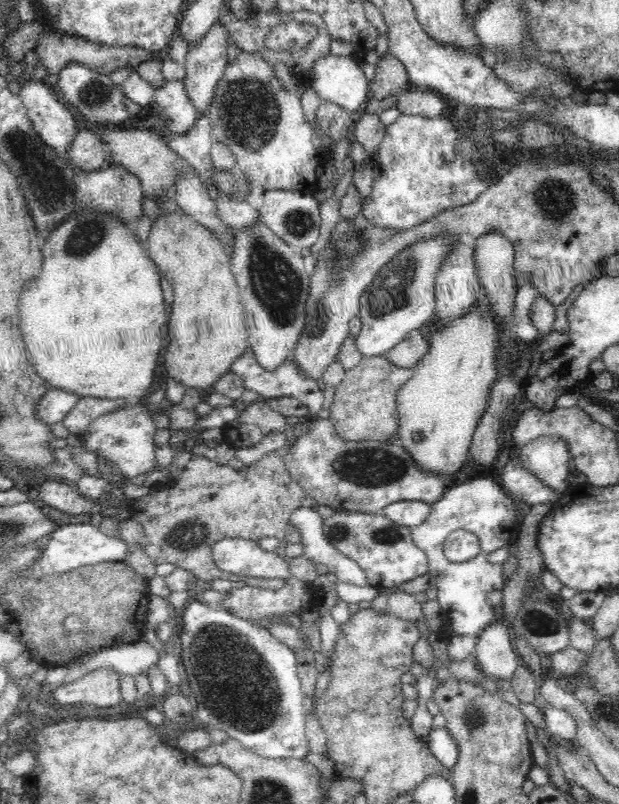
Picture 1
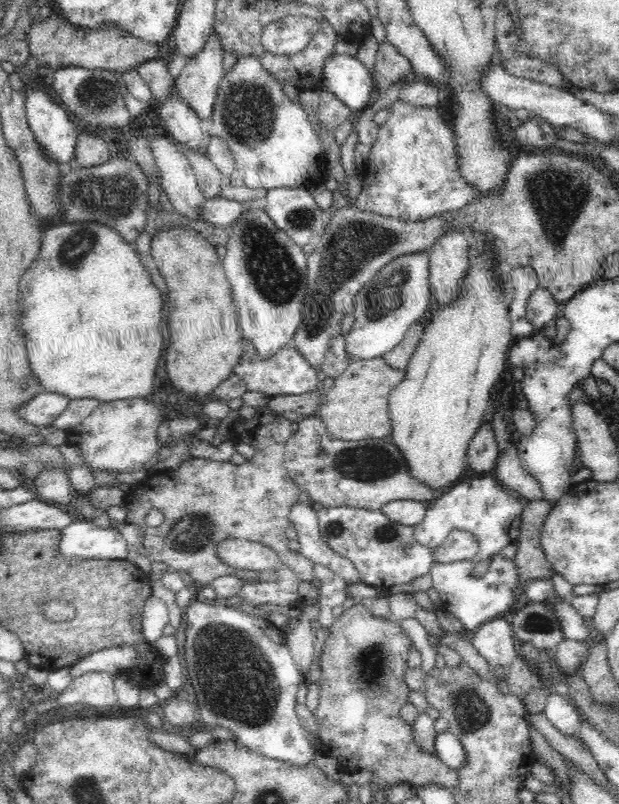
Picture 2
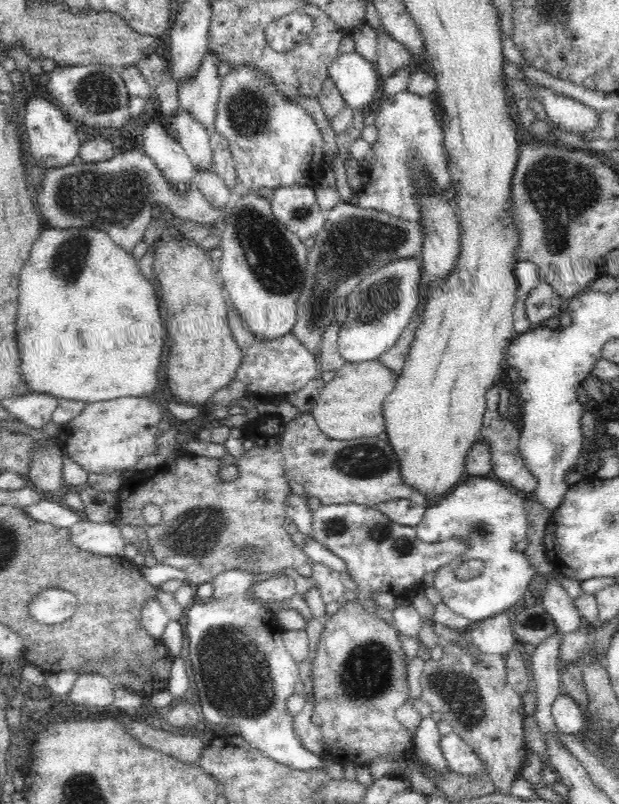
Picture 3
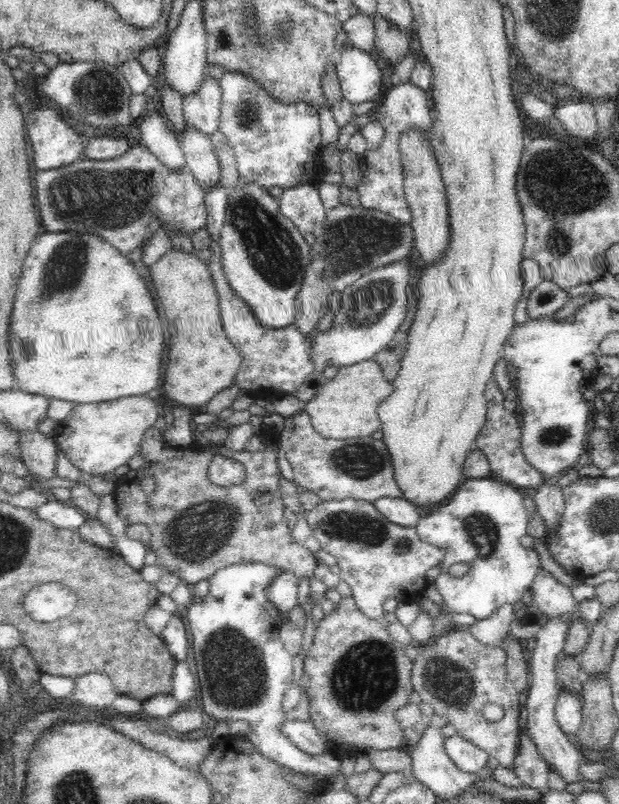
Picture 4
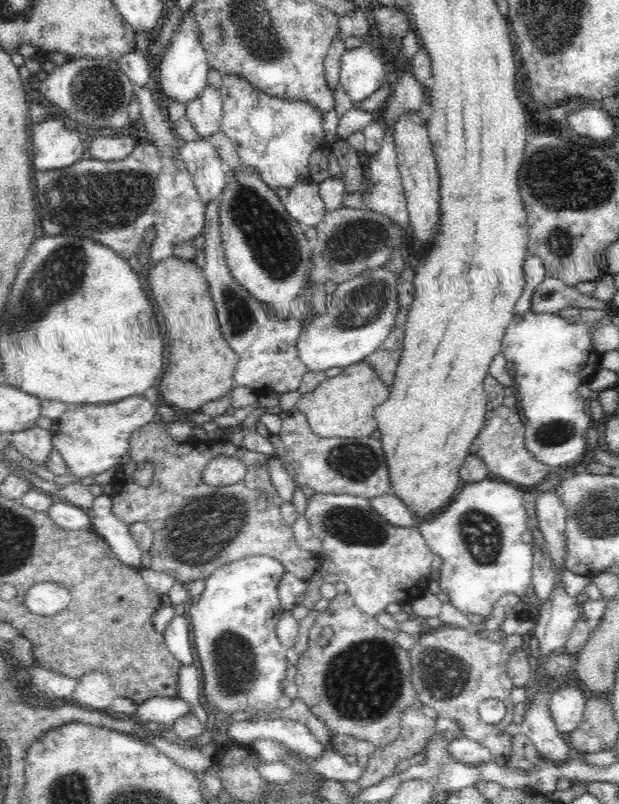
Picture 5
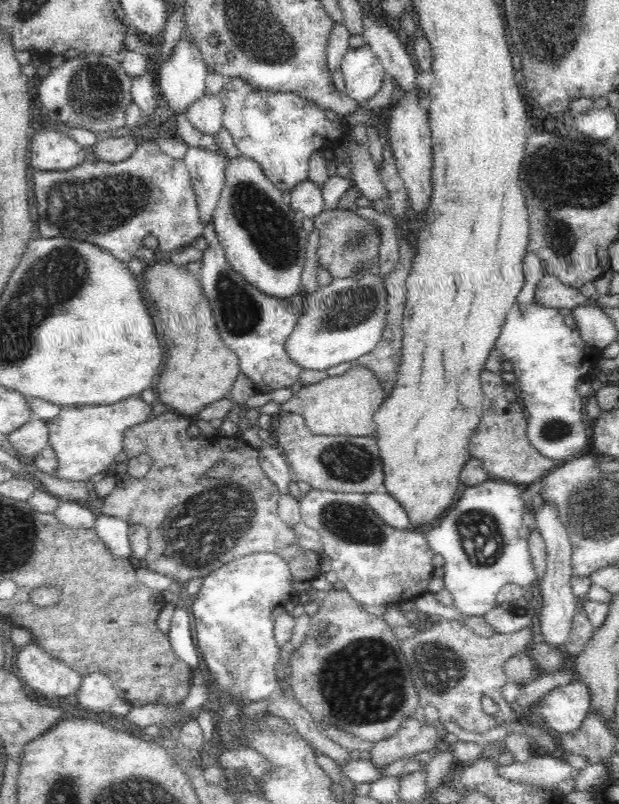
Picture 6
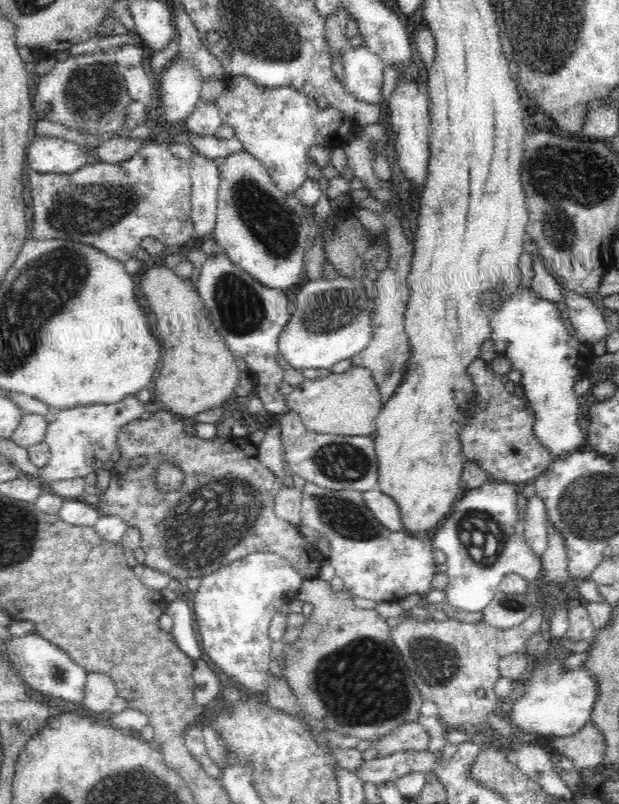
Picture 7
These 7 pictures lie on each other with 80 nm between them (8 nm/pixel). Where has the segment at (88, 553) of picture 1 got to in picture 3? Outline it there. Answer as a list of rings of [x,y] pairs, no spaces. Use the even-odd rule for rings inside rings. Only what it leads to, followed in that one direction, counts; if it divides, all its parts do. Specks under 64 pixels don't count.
[[[82,520],[70,528],[69,536],[73,544],[86,552],[124,557],[125,540],[114,522],[95,524],[93,521]]]

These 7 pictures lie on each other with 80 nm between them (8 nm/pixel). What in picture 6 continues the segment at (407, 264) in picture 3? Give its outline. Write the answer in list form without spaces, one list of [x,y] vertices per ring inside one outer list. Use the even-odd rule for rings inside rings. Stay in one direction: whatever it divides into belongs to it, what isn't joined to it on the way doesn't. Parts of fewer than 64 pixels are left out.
[[[359,272],[355,277],[334,279],[318,292],[306,294],[301,302],[303,312],[298,314],[298,323],[284,344],[288,357],[302,369],[326,371],[342,362],[355,364],[358,357],[370,352],[382,338],[387,320],[385,278],[378,275]]]

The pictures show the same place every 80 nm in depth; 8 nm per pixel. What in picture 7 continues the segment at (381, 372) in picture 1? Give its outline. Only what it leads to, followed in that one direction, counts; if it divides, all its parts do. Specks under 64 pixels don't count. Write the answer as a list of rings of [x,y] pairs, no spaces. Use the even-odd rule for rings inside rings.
[[[354,364],[342,374],[331,373],[317,380],[306,379],[300,386],[294,387],[291,394],[285,396],[285,403],[290,411],[299,414],[299,418],[310,432],[355,439],[374,435],[375,420],[383,407],[379,389],[371,373],[366,368]]]

